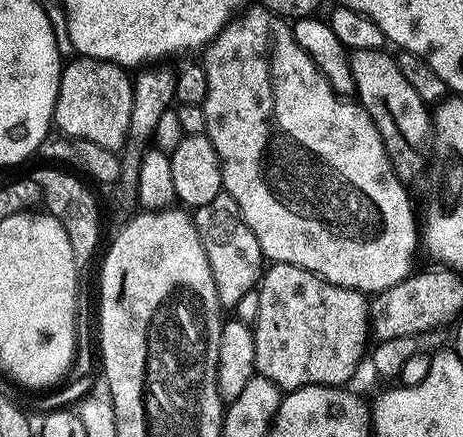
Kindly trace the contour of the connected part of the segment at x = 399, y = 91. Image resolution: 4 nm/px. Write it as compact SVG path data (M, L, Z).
M387 49L351 51L350 72L354 72L355 97L374 120L394 172L401 182L412 184L424 166L424 145L430 142L430 110L388 53Z

